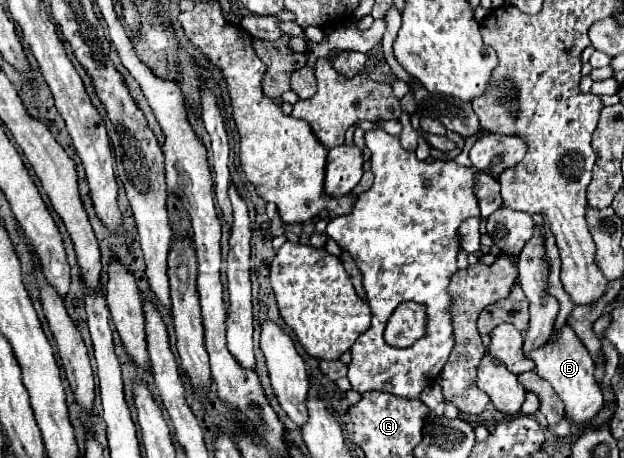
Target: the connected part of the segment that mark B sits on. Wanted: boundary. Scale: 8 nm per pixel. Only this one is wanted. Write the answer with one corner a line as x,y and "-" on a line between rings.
565,324
555,334
551,334
551,338
547,340
547,346
531,350
529,358
537,364
535,372
541,378
545,378
553,386
557,396
563,400
565,414
573,422
585,424
587,420
591,420
599,412
599,408
603,408
603,394
601,394
601,390
593,378
595,362
569,324

